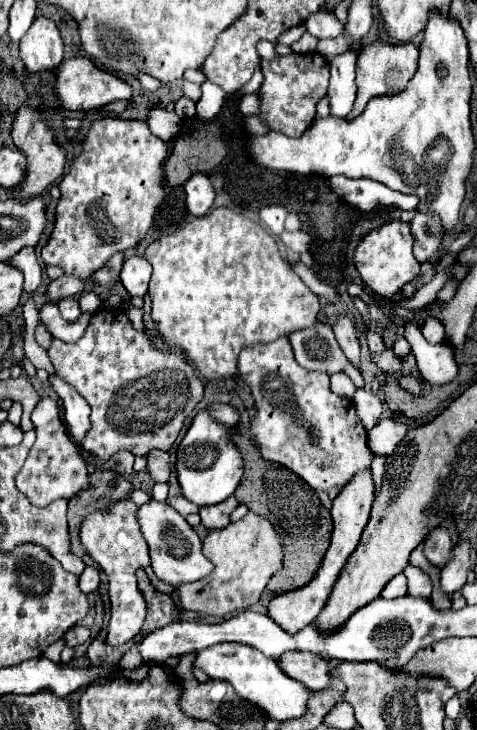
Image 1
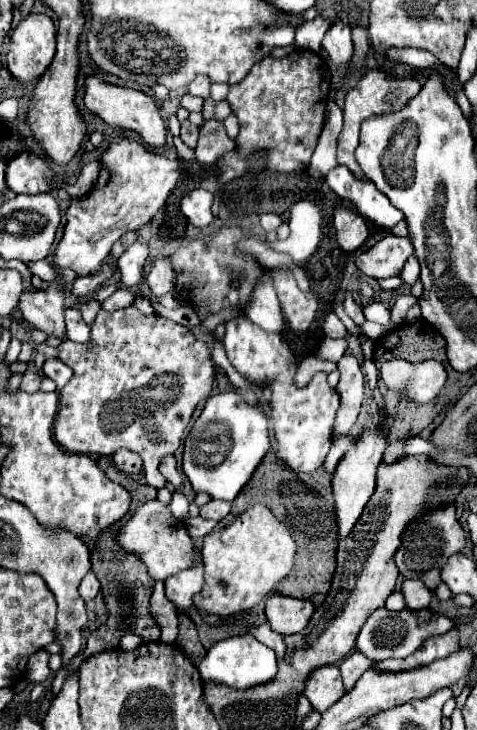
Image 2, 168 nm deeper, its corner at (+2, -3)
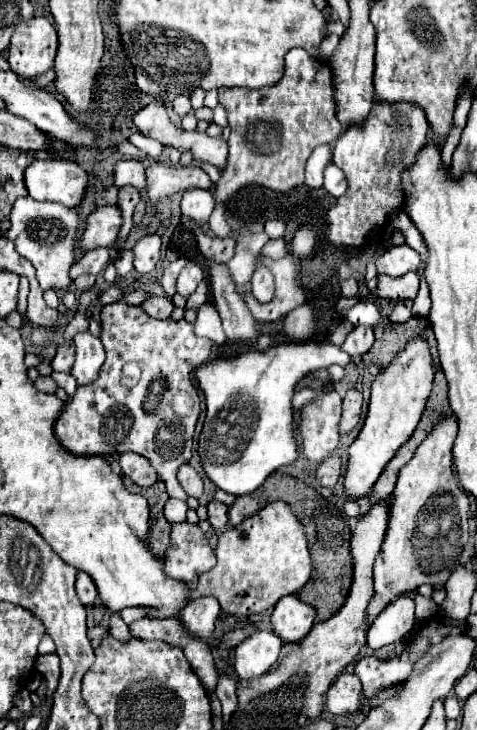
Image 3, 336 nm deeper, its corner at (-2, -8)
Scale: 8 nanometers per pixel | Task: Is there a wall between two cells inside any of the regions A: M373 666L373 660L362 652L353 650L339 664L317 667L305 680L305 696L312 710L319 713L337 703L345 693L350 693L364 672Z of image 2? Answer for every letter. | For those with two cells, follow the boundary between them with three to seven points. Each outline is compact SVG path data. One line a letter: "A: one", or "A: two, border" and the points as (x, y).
A: two, border (337, 664), (341, 678), (345, 692)

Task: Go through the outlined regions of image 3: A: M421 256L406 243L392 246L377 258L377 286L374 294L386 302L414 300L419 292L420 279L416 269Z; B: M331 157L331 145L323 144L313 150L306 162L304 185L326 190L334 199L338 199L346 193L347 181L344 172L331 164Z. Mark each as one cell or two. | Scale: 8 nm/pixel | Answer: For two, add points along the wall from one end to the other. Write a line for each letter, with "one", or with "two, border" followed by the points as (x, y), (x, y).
A: two, border (414, 271), (410, 270), (398, 276), (379, 273)
B: two, border (330, 164), (328, 163), (322, 170), (323, 188)

